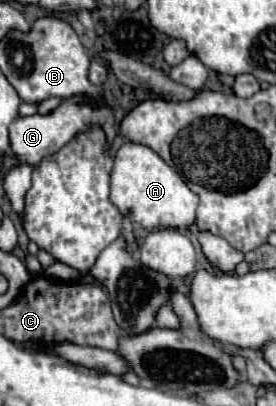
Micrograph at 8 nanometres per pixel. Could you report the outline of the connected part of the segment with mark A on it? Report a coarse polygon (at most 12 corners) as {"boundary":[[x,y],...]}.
{"boundary":[[123,143],[111,203],[143,229],[195,223],[199,197],[147,145]]}

